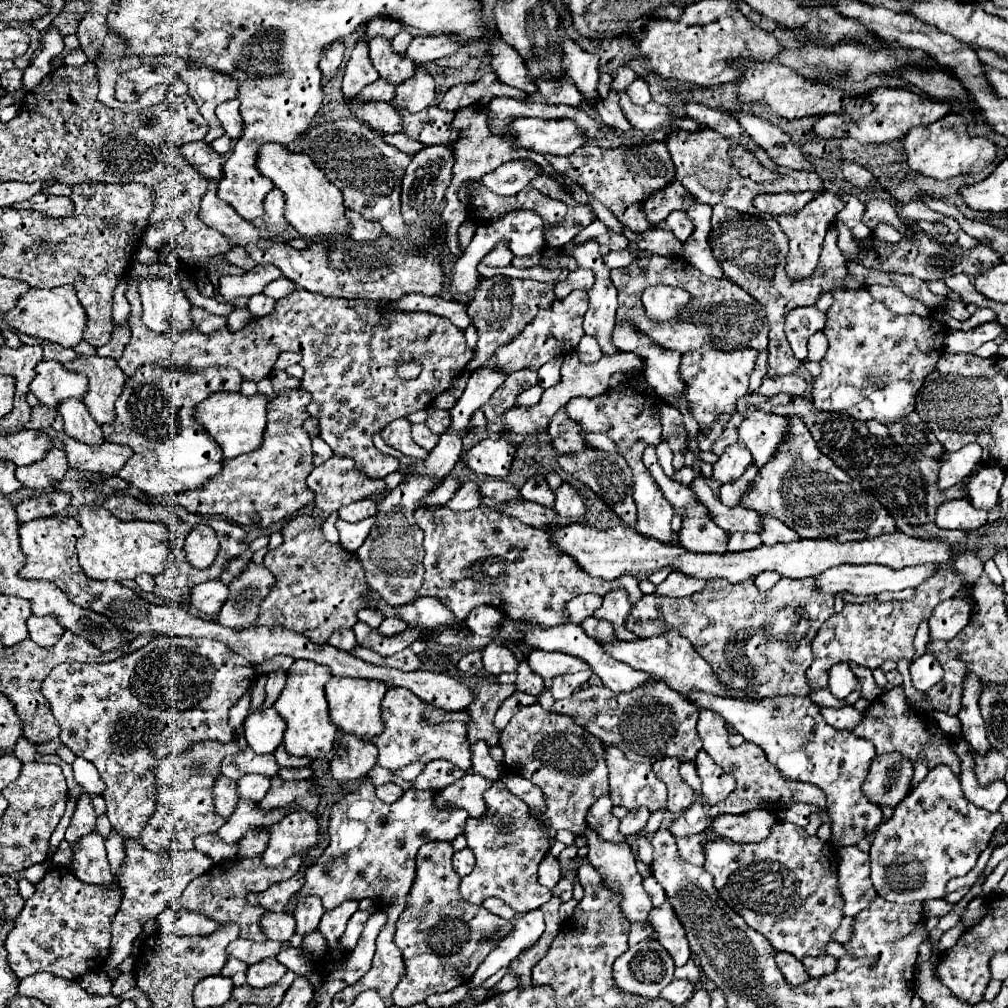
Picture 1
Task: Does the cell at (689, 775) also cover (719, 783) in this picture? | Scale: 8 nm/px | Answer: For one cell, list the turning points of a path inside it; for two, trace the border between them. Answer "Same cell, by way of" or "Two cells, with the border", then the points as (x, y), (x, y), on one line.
Two cells, with the border (695, 762), (698, 775), (702, 780), (702, 790), (699, 796)

